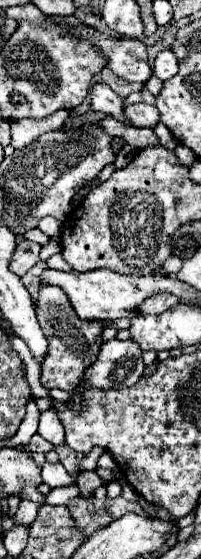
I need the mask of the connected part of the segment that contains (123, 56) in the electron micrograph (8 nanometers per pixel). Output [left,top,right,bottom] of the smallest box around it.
[71,27,151,83]

